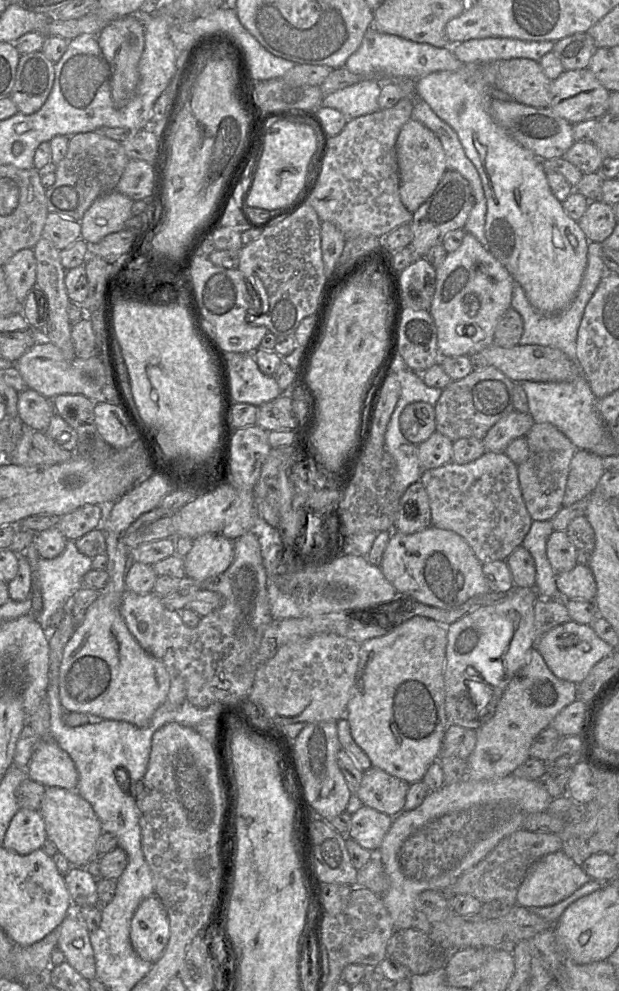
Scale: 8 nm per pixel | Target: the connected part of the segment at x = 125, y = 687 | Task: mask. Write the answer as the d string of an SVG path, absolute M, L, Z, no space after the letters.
M106 532L105 540L109 580L99 591L97 599L86 609L83 622L76 627L64 648L59 671L59 698L64 711L92 714L106 720L126 721L142 728L150 723L156 709L167 700L171 672L162 660L147 653L127 628L120 613L120 605L126 590L125 565L130 548L123 541L123 533Z

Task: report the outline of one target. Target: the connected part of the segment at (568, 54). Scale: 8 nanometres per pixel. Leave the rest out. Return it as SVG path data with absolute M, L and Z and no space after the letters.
M587 33L567 36L554 43L552 52L561 60L566 71L586 69L597 49L594 39Z

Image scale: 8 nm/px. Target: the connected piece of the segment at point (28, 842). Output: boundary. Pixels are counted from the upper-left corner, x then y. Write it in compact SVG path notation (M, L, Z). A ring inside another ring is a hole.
M20 808L9 823L2 846L26 855L40 849L46 839L45 824L39 810Z

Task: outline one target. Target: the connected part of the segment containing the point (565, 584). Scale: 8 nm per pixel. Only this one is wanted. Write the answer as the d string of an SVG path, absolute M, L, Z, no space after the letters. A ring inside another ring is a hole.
M577 564L571 571L557 574L556 585L563 600L594 602L597 587L588 565Z

